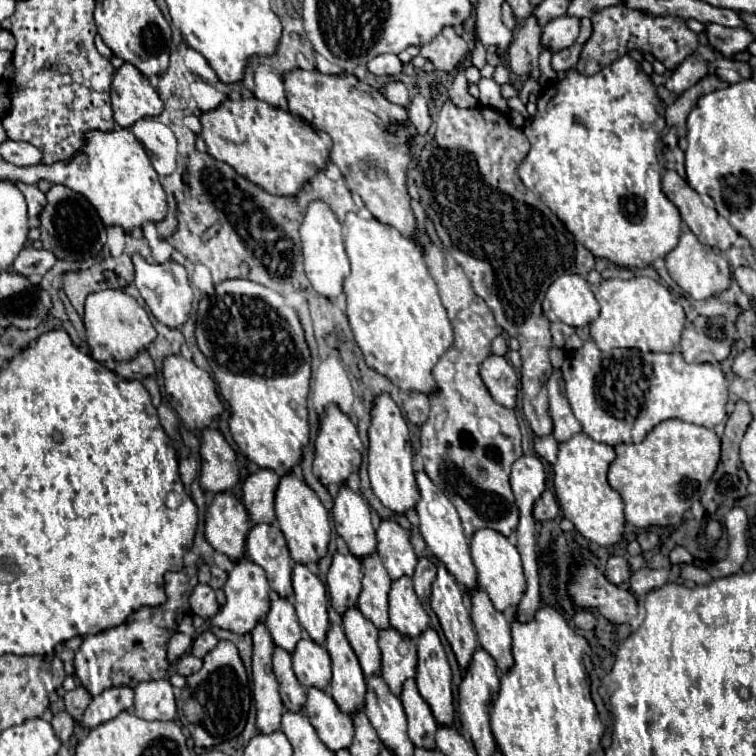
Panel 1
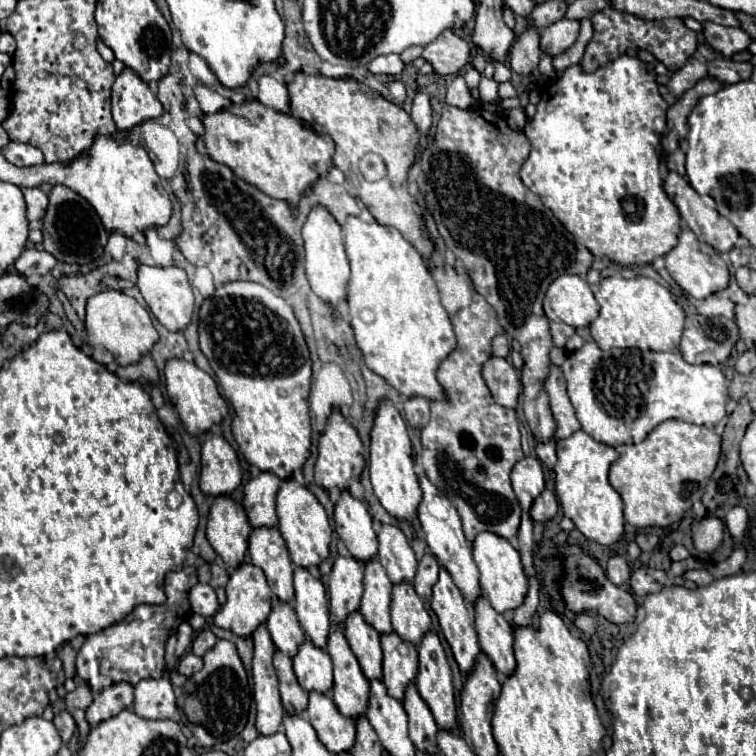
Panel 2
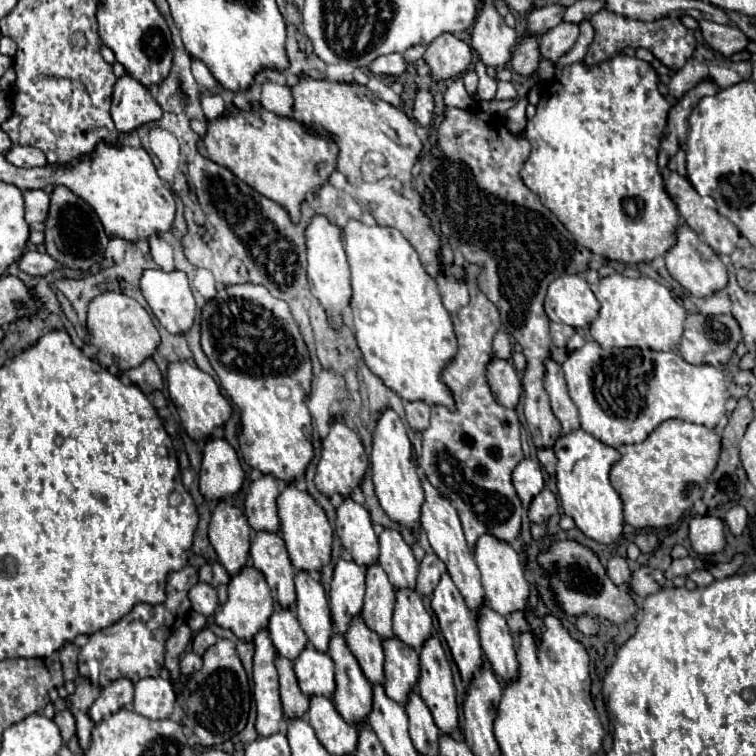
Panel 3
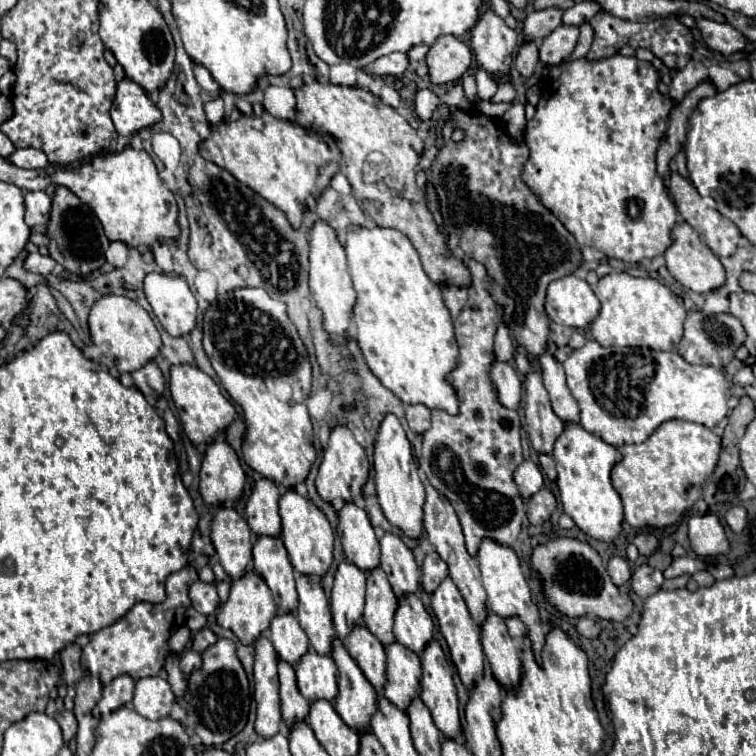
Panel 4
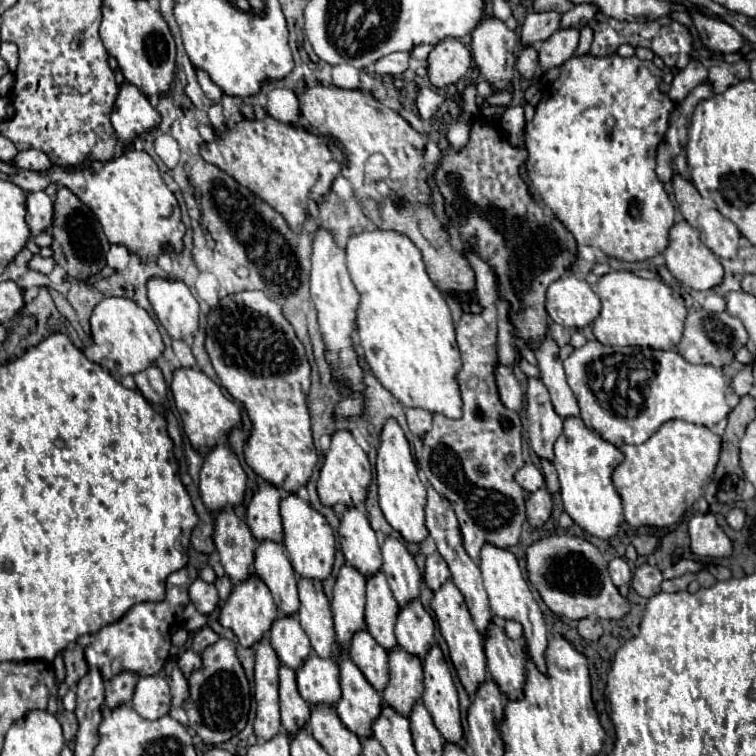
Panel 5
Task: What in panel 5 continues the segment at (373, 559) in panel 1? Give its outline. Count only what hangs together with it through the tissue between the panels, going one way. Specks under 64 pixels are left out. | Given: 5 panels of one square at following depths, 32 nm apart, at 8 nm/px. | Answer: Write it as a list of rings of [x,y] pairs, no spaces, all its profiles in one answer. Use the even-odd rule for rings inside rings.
[[[376,572],[368,578],[366,588],[366,628],[386,650],[396,646],[394,622],[398,614],[398,602],[384,580],[384,572]]]

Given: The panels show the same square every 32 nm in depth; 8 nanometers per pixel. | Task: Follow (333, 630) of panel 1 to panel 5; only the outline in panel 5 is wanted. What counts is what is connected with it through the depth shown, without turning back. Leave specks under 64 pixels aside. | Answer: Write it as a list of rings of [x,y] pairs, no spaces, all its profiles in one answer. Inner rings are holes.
[[[338,648],[336,664],[340,668],[340,688],[342,698],[336,704],[336,714],[342,724],[358,734],[360,738],[372,736],[372,722],[378,718],[382,708],[382,698],[378,692],[364,680],[364,674],[356,664],[352,664],[348,652]]]

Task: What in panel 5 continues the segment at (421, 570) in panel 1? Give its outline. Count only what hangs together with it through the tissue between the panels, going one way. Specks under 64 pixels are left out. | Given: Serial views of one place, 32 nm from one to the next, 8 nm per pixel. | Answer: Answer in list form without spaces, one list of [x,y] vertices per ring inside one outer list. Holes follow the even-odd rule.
[[[438,552],[430,554],[430,558],[426,558],[426,568],[424,568],[424,582],[426,586],[436,592],[440,588],[442,582],[446,582],[450,578],[448,574],[448,566],[442,560],[442,556]]]

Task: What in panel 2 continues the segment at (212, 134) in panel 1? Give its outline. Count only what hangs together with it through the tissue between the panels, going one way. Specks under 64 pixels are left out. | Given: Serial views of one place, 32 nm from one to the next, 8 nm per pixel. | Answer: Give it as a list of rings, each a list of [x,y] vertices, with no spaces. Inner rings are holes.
[[[246,100],[242,104],[230,102],[222,110],[214,114],[202,116],[204,134],[198,137],[196,148],[199,153],[210,156],[212,160],[230,166],[236,176],[246,180],[248,184],[260,188],[264,194],[280,200],[288,200],[292,206],[298,204],[300,196],[312,186],[312,182],[318,176],[326,176],[326,172],[332,166],[332,154],[334,154],[334,142],[328,134],[314,132],[308,124],[294,118],[292,114],[276,112],[268,106],[264,106],[260,100]]]

